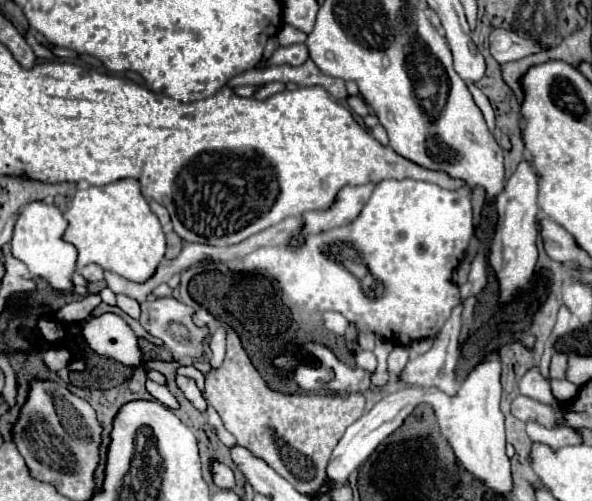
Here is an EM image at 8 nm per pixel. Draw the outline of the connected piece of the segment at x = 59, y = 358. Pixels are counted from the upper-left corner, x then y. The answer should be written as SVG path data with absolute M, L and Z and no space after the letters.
M49 348L43 352L43 360L49 366L49 370L59 372L63 366L71 362L71 352L67 348Z

